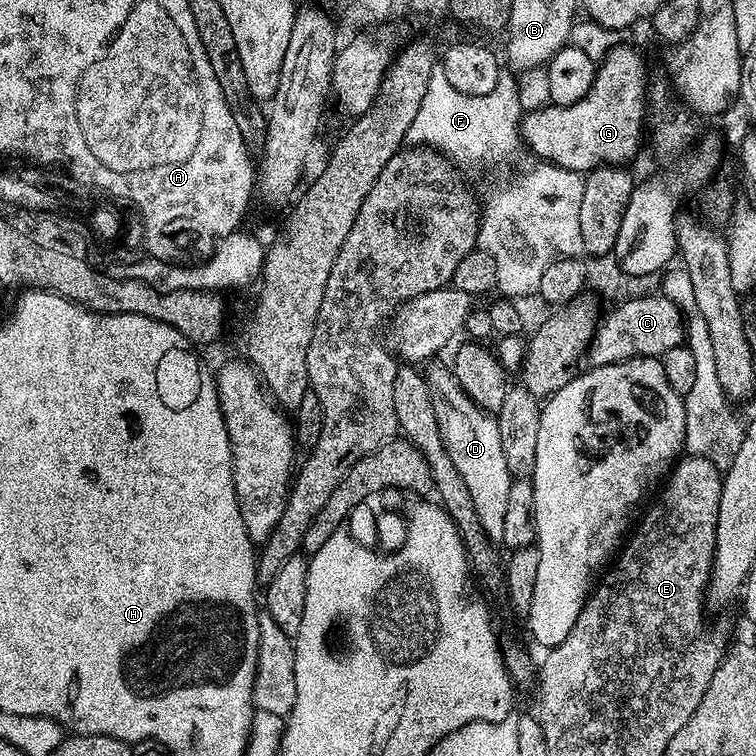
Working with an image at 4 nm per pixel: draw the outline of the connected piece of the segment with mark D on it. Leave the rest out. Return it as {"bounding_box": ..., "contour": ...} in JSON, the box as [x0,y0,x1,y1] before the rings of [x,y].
{"bounding_box":[430,371,514,542],"contour":[[[451,371],[436,372],[430,376],[430,389],[434,397],[433,410],[438,419],[437,426],[446,454],[450,456],[458,474],[466,482],[466,489],[470,492],[470,499],[482,530],[492,542],[503,541],[502,517],[506,512],[506,498],[514,476],[508,471],[502,454],[502,434],[498,434],[496,416],[472,401],[460,388]]]}

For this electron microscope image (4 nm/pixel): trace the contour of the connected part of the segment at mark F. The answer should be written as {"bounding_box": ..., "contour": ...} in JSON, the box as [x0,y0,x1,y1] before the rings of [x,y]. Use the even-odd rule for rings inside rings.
{"bounding_box":[418,74,523,170],"contour":[[[433,74],[426,86],[426,98],[422,98],[424,112],[418,110],[419,116],[436,116],[440,126],[436,136],[428,128],[426,145],[431,146],[452,162],[457,169],[472,170],[472,156],[500,156],[500,166],[511,163],[523,149],[523,137],[520,135],[520,122],[523,108],[520,93],[510,88],[492,90],[488,96],[467,96],[454,86],[442,74]],[[512,124],[512,128],[508,128]]]}

